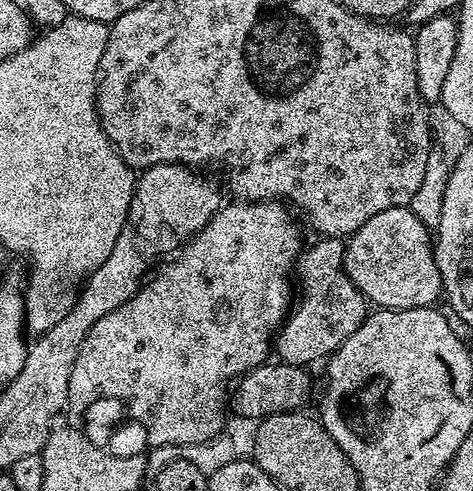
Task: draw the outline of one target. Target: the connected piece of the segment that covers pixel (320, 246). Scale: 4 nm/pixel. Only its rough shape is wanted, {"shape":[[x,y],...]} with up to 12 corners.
{"shape":[[325,236],[294,265],[300,296],[274,337],[283,363],[309,366],[362,326],[364,295]]}

